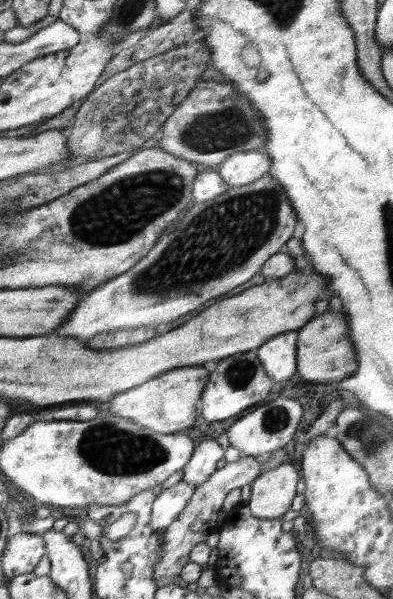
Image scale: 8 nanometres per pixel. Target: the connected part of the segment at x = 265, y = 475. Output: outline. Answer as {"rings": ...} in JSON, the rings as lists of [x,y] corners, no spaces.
{"rings":[[[288,460],[268,471],[263,471],[252,483],[247,504],[251,513],[264,519],[282,518],[296,497],[298,471]]]}

